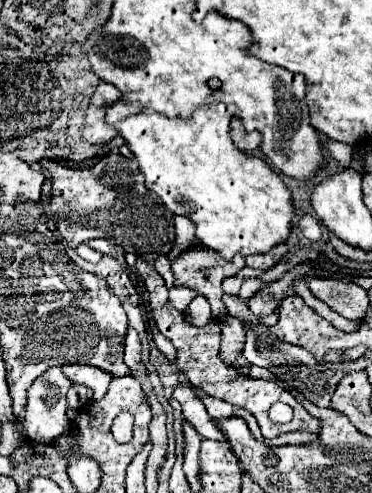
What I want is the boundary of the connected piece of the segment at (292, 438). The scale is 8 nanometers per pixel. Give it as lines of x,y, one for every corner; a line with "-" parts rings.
296,430
296,432
286,432
286,434
280,434
272,440
268,440
270,446
286,446
286,444
310,444
310,442
316,442
318,436
314,436
312,432
304,432
304,430

